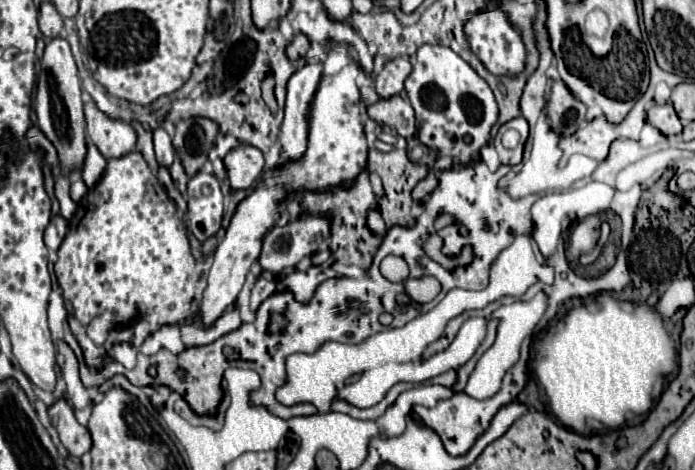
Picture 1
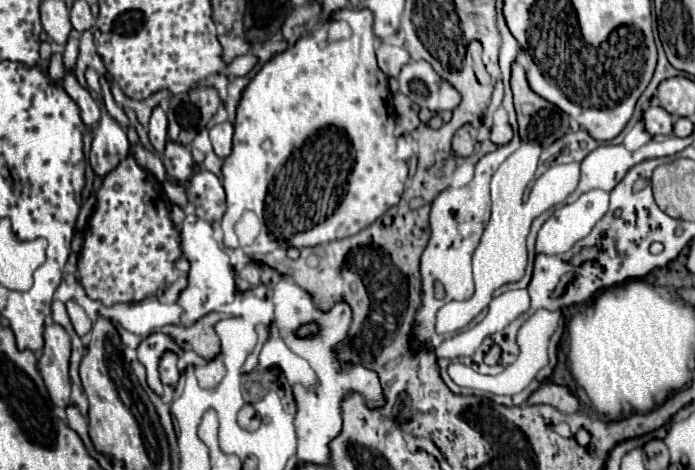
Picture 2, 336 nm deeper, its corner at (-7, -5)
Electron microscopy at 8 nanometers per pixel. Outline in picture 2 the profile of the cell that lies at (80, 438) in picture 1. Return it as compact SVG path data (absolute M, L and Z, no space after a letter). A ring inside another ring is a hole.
M52 323L44 327L44 351L38 359L38 371L46 383L46 389L58 407L70 405L70 337L62 325Z

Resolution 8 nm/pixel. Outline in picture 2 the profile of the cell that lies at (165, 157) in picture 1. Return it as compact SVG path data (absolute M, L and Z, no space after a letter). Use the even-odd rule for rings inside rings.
M156 105L156 109L152 111L150 125L148 125L148 135L150 135L150 141L152 141L154 149L158 153L162 153L164 151L164 143L168 139L168 121L166 121L166 115L164 115L160 105Z

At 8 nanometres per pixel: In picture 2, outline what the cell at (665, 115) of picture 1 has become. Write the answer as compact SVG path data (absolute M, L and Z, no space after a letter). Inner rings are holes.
M648 107L642 115L646 133L654 135L670 135L672 133L672 115L662 107Z

